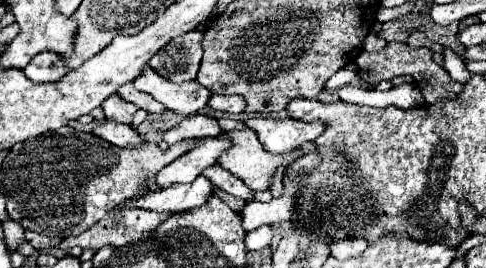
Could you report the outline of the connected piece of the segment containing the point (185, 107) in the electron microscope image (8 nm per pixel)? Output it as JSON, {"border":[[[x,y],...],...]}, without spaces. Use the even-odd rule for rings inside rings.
{"border":[[[149,65],[141,71],[141,75],[133,81],[139,91],[149,93],[159,103],[163,103],[169,111],[179,115],[195,115],[201,107],[207,105],[211,91],[199,85],[197,81],[191,83],[171,83],[159,77]]]}

